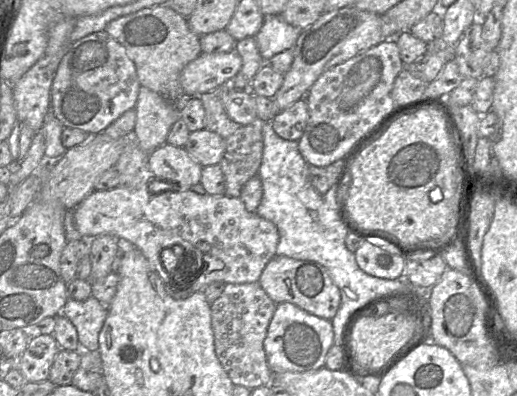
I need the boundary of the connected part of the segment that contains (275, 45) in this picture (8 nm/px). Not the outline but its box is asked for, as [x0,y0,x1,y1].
[255,16,303,62]

